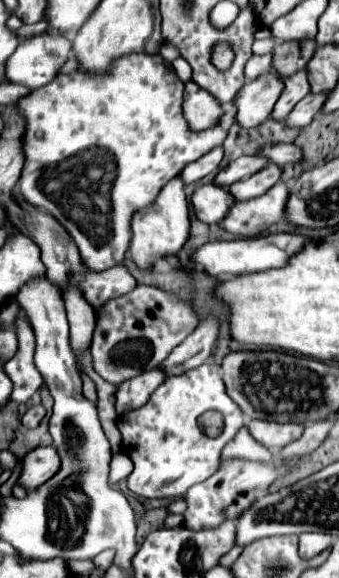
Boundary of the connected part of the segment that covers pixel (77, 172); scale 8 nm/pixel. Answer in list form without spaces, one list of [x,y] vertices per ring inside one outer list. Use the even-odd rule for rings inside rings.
[[[133,53],[133,57],[121,57],[115,61],[113,69],[109,75],[99,75],[99,77],[91,77],[85,73],[71,73],[71,75],[57,75],[51,83],[33,89],[29,95],[25,95],[19,103],[17,103],[17,113],[25,119],[25,133],[23,133],[23,151],[25,151],[25,165],[23,165],[23,179],[21,179],[21,197],[25,201],[29,201],[33,207],[43,207],[47,209],[63,227],[65,231],[73,237],[73,241],[77,243],[81,257],[85,261],[85,265],[93,271],[103,271],[109,269],[113,265],[123,263],[125,251],[129,247],[129,239],[131,239],[131,215],[135,213],[135,209],[147,207],[155,201],[157,193],[161,191],[161,187],[173,179],[175,175],[181,173],[183,165],[187,165],[189,161],[195,161],[197,157],[205,155],[209,149],[217,147],[223,143],[227,131],[217,125],[217,129],[209,129],[205,133],[193,133],[183,117],[183,81],[177,77],[173,65],[169,61],[165,61],[161,55],[159,57],[147,57],[145,53]]]

